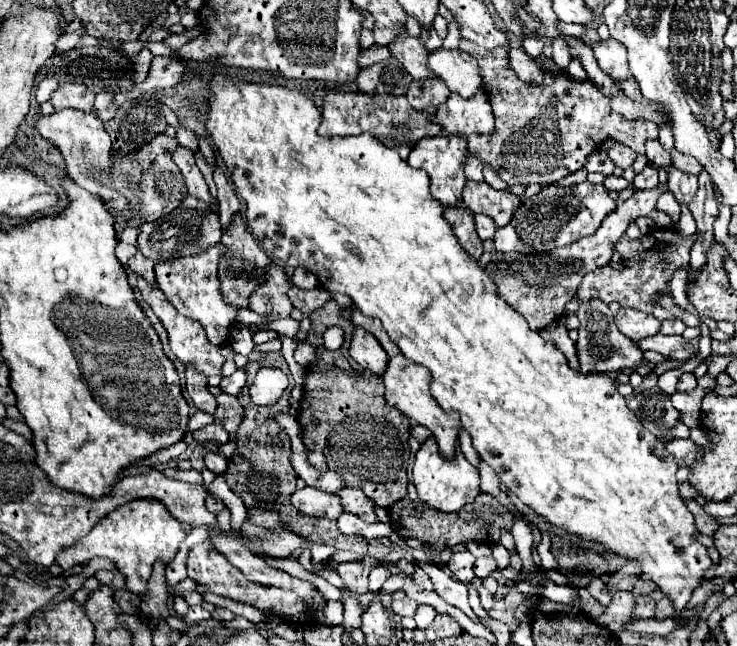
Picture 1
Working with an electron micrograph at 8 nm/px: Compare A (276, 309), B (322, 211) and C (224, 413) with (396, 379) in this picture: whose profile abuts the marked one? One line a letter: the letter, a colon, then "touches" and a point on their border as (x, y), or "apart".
A: apart
B: touches (429, 387)
C: apart

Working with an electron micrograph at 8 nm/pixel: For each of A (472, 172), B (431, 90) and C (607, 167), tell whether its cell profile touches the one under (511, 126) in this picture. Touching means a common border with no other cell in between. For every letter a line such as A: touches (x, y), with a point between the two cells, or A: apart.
A: touches (477, 157)
B: apart
C: touches (588, 156)

